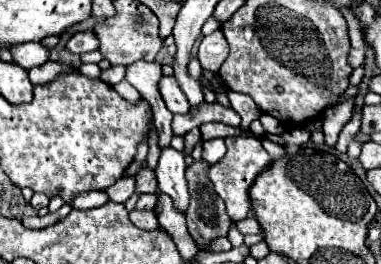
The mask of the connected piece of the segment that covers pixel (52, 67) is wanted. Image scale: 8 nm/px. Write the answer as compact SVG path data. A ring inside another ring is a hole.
M46 61L44 65L30 69L28 73L30 73L30 81L32 81L34 85L44 85L44 83L50 83L50 81L52 81L58 73L62 73L64 69L66 69L66 65L62 65L62 63Z

